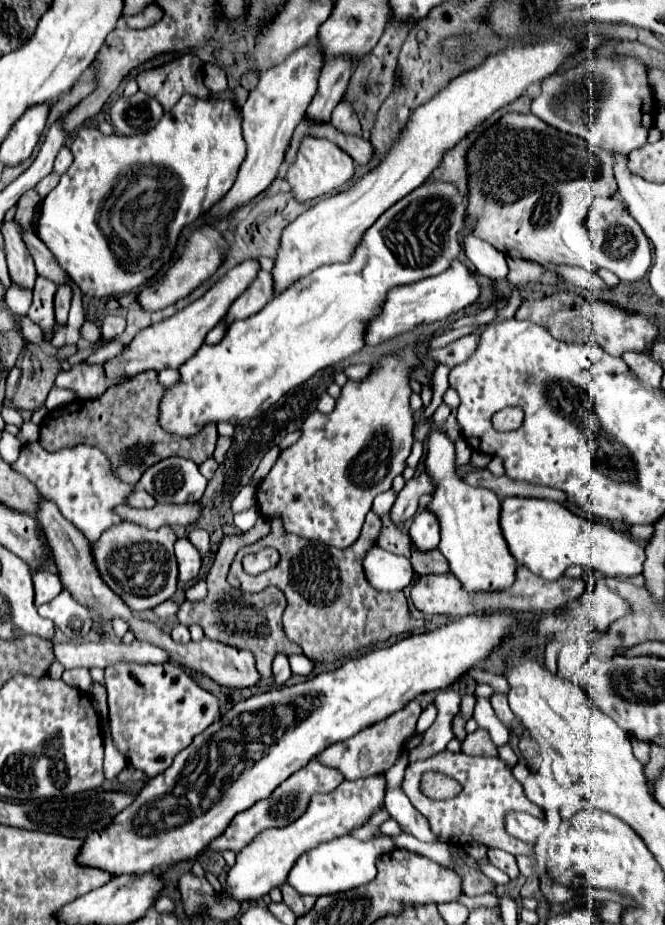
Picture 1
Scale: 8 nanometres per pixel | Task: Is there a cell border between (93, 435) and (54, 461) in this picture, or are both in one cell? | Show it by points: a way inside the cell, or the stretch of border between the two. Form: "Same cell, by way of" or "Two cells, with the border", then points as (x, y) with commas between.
Two cells, with the border (42, 446), (45, 450), (47, 450), (47, 452), (58, 452), (62, 449), (76, 448), (78, 445), (86, 444), (101, 449), (101, 452), (104, 452)

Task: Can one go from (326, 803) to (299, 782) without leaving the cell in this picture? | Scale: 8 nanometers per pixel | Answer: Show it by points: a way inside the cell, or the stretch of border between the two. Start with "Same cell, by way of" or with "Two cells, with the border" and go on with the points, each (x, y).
Two cells, with the border (249, 844), (255, 836), (258, 836), (267, 828), (285, 827), (292, 824), (295, 820), (305, 815), (309, 802), (314, 795), (333, 792), (345, 780)

